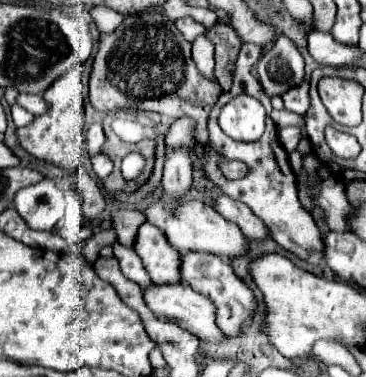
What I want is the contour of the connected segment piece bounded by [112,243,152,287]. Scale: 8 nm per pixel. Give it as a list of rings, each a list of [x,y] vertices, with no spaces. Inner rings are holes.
[[[114,243],[112,249],[114,249],[114,257],[120,263],[120,271],[122,271],[124,277],[136,281],[140,287],[146,287],[146,285],[152,283],[150,277],[148,277],[148,273],[144,271],[142,261],[138,261],[138,255],[130,247],[124,247],[120,243]]]

